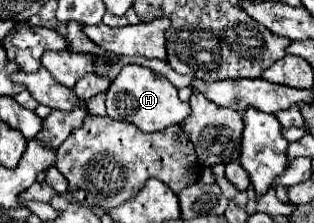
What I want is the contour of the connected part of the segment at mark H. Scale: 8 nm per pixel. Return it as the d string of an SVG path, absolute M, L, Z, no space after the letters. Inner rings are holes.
M138 64L124 66L116 76L106 92L106 108L110 118L128 120L144 132L160 132L168 126L178 126L190 116L190 104L180 102L178 90L162 74L154 74L150 68Z

